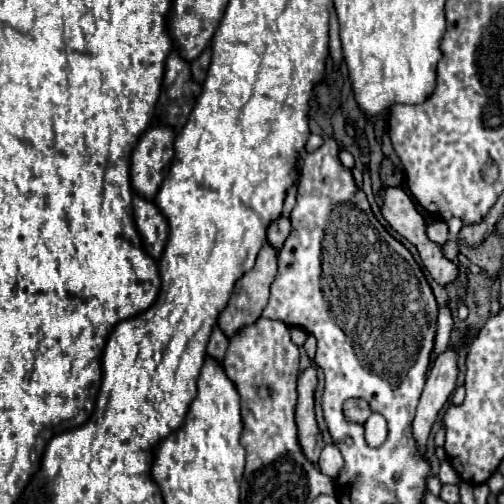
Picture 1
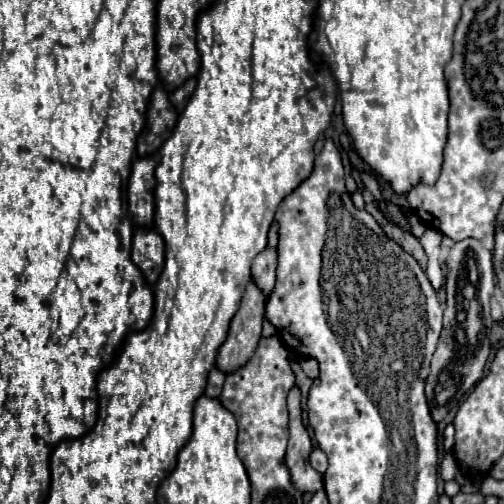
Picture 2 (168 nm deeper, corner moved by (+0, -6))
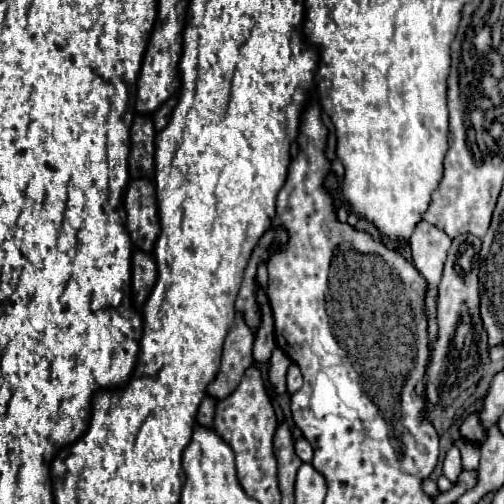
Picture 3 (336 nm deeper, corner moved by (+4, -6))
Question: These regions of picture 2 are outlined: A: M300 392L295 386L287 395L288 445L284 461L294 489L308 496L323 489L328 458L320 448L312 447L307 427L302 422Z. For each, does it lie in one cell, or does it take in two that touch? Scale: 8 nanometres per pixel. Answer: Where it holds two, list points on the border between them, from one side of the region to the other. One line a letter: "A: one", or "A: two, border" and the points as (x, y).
A: two, border (313, 448), (309, 452), (308, 462), (322, 474)

